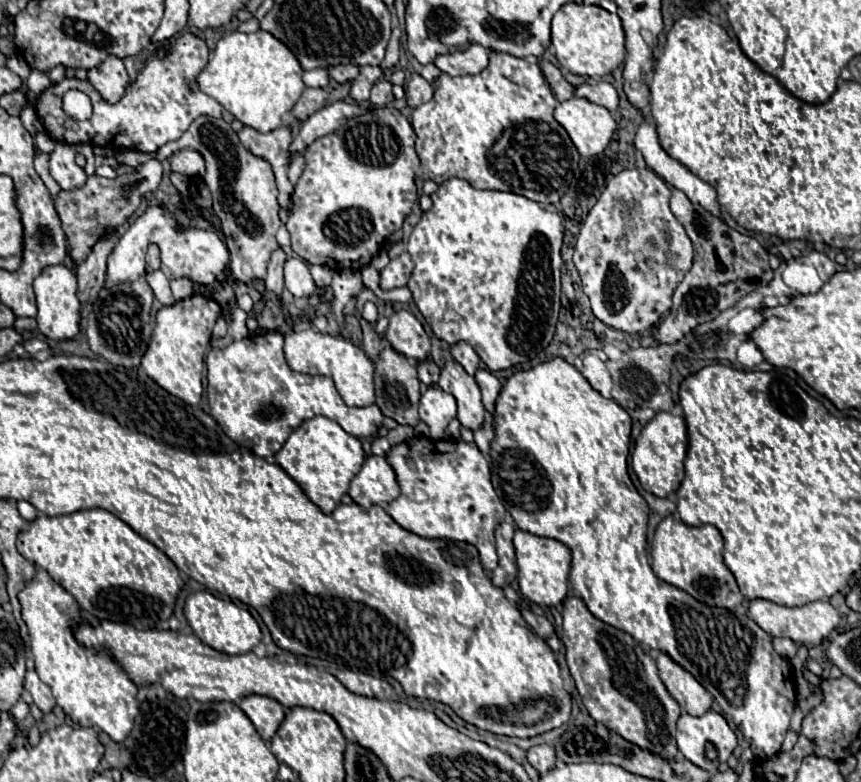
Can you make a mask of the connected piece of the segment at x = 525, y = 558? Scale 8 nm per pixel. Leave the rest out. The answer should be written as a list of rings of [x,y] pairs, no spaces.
[[[516,531],[514,535],[516,563],[518,563],[518,585],[522,597],[540,607],[554,607],[566,599],[568,593],[568,571],[570,571],[570,549],[548,537],[536,537],[526,531]]]

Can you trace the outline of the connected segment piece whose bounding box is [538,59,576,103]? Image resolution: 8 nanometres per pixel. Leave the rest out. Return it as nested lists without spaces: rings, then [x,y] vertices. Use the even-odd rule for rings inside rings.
[[[538,59],[538,65],[540,65],[542,75],[544,75],[544,79],[546,79],[552,95],[556,97],[556,101],[562,103],[562,101],[568,101],[568,99],[574,97],[576,87],[570,85],[570,83],[564,79],[562,71],[560,71],[554,63],[550,63],[550,61],[546,61],[546,59]]]

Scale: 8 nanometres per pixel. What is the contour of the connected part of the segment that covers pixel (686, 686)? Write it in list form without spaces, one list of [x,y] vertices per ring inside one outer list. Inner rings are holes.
[[[658,653],[656,657],[660,679],[664,681],[670,695],[678,701],[682,711],[692,717],[702,717],[712,707],[712,695],[680,665],[676,665],[666,653]]]

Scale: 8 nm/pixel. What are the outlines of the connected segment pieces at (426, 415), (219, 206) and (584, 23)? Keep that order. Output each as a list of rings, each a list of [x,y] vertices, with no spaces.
[[[430,385],[420,399],[420,419],[430,427],[430,439],[444,439],[448,423],[456,417],[456,399],[442,391],[438,385]]]
[[[198,117],[190,123],[186,133],[158,149],[158,159],[166,161],[174,151],[194,149],[206,161],[204,181],[210,189],[214,213],[222,223],[226,245],[230,251],[230,271],[234,279],[248,283],[252,279],[266,277],[266,265],[270,253],[278,247],[276,231],[282,221],[278,217],[278,187],[272,165],[266,159],[252,155],[238,139],[238,133],[224,121],[214,117]]]
[[[564,5],[552,19],[552,45],[556,59],[566,71],[592,79],[600,79],[614,71],[626,55],[620,17],[596,5]]]

